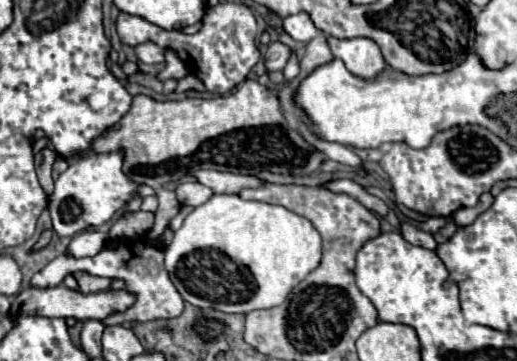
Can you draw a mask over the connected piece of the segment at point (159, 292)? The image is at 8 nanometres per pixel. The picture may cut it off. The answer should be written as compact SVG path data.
M143 239L139 241L119 241L119 243L109 243L109 247L101 249L95 257L85 257L85 259L75 259L61 255L53 259L49 265L43 267L43 271L35 273L31 279L31 287L37 289L47 289L47 287L57 287L63 283L65 275L71 271L87 271L91 275L99 277L111 277L111 279L123 279L127 283L125 289L131 289L131 293L137 295L137 301L127 313L115 313L115 317L109 317L103 321L105 325L121 325L123 321L151 321L151 319L169 319L177 317L183 311L183 299L171 279L167 277L167 271L163 269L163 249L161 247L149 247Z

